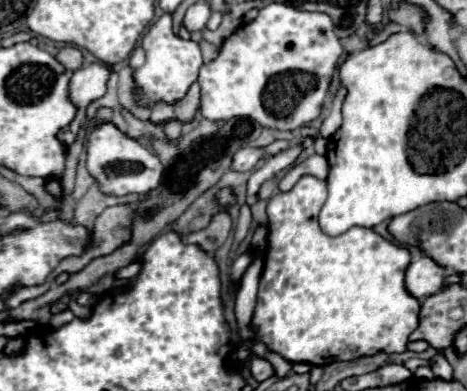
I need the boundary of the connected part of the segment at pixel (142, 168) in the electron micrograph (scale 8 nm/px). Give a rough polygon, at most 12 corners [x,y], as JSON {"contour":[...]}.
{"contour":[[102,123],[88,171],[106,195],[148,193],[166,167],[148,147]]}

